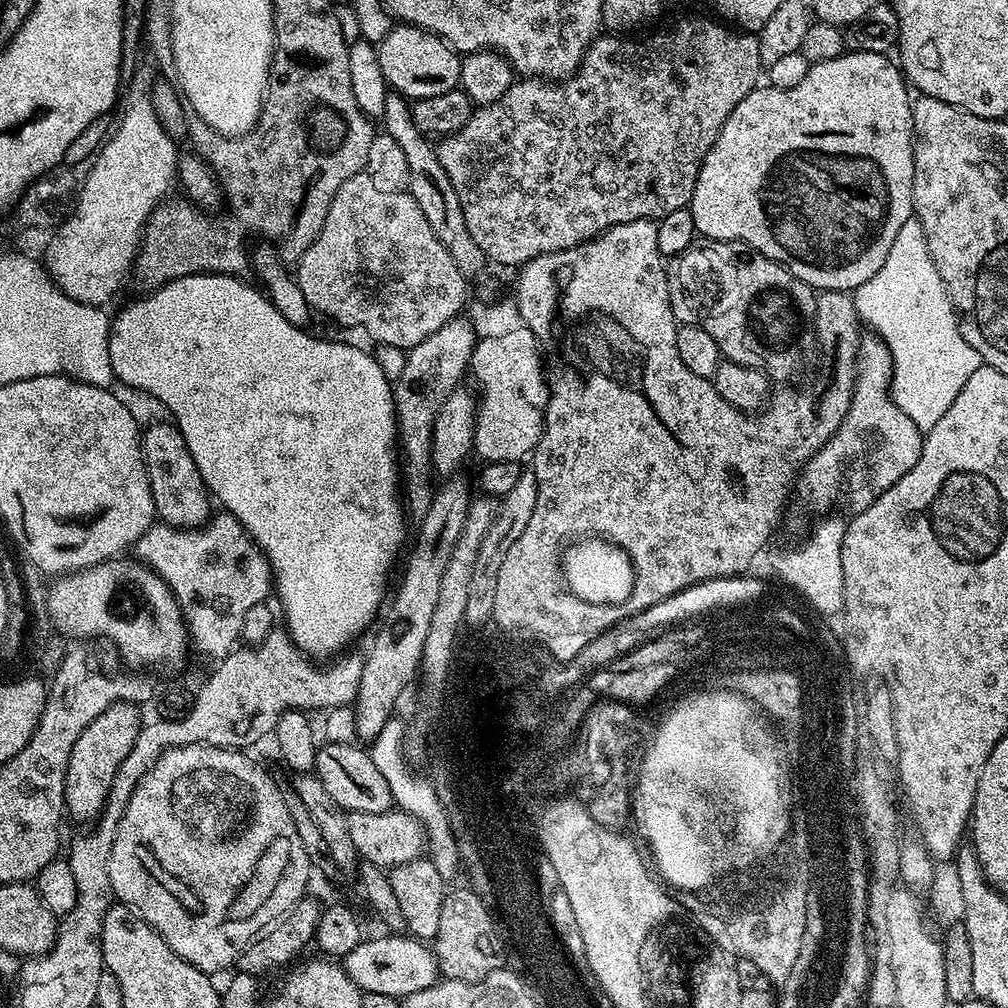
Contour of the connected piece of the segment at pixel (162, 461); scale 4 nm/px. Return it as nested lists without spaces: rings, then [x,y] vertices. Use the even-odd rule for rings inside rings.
[[[175,423],[152,424],[143,429],[144,461],[148,463],[148,477],[156,502],[156,513],[172,528],[200,530],[207,525],[214,512],[214,500],[202,474]]]

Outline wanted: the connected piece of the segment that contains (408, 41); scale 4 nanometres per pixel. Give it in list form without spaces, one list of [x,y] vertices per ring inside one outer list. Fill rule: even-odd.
[[[397,23],[388,31],[378,51],[386,84],[399,90],[409,101],[429,100],[459,85],[461,57],[456,49],[441,36],[419,28],[417,24]]]

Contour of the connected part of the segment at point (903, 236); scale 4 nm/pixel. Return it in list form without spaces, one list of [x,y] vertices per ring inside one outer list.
[[[914,218],[902,222],[886,253],[886,262],[882,262],[882,270],[878,270],[870,282],[855,289],[854,303],[861,319],[866,321],[867,327],[868,324],[872,327],[869,329],[883,340],[892,355],[892,400],[921,430],[933,428],[938,418],[950,410],[950,402],[958,398],[962,386],[966,386],[966,378],[980,368],[982,361],[978,350],[962,338],[958,313],[942,282],[942,274],[938,274],[938,266],[934,266],[934,258],[930,258],[930,246],[926,246],[926,230],[922,230],[922,222]]]

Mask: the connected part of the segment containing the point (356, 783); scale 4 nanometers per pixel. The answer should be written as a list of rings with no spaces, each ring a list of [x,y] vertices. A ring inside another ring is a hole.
[[[324,742],[317,747],[318,775],[326,794],[345,813],[393,811],[392,791],[386,778],[374,766],[371,755],[356,746],[352,742]]]

